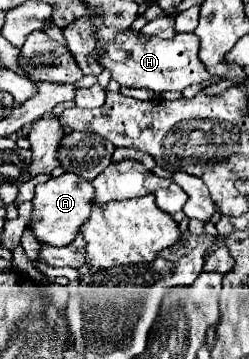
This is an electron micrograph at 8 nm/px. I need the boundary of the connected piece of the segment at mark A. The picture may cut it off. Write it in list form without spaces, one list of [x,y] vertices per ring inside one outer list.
[[[63,173],[61,177],[53,177],[43,185],[37,185],[33,197],[33,221],[31,229],[41,243],[49,243],[55,247],[63,247],[73,241],[79,233],[79,227],[89,219],[91,203],[95,201],[95,187],[87,183],[87,179],[75,173]]]

